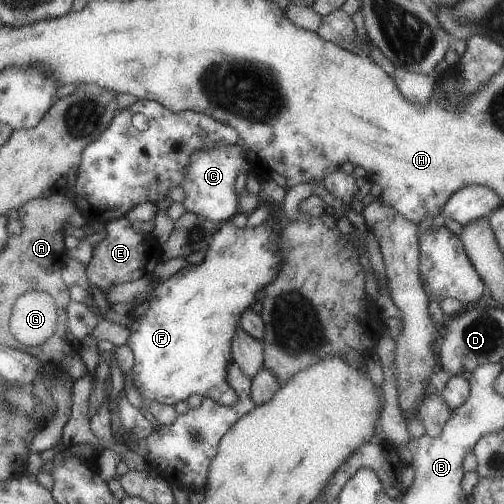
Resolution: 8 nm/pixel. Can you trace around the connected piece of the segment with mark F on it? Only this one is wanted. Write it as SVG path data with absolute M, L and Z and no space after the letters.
M271 215L256 227L239 228L232 220L225 221L213 236L209 247L203 247L204 259L197 265L179 263L170 278L157 282L155 291L140 304L132 306L136 321L130 329L127 345L135 356L134 380L136 388L147 399L175 405L191 394L211 398L219 405L237 406L236 391L228 384L227 369L233 360L231 344L239 330L241 314L261 298L265 288L280 272L285 259L281 245L280 226Z

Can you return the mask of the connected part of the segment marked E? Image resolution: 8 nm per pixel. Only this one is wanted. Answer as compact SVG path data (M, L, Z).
M124 216L105 224L106 238L96 244L93 255L85 264L87 282L106 293L113 285L131 283L143 276L154 276L154 268L164 259L163 245L156 235L138 233L131 222Z

